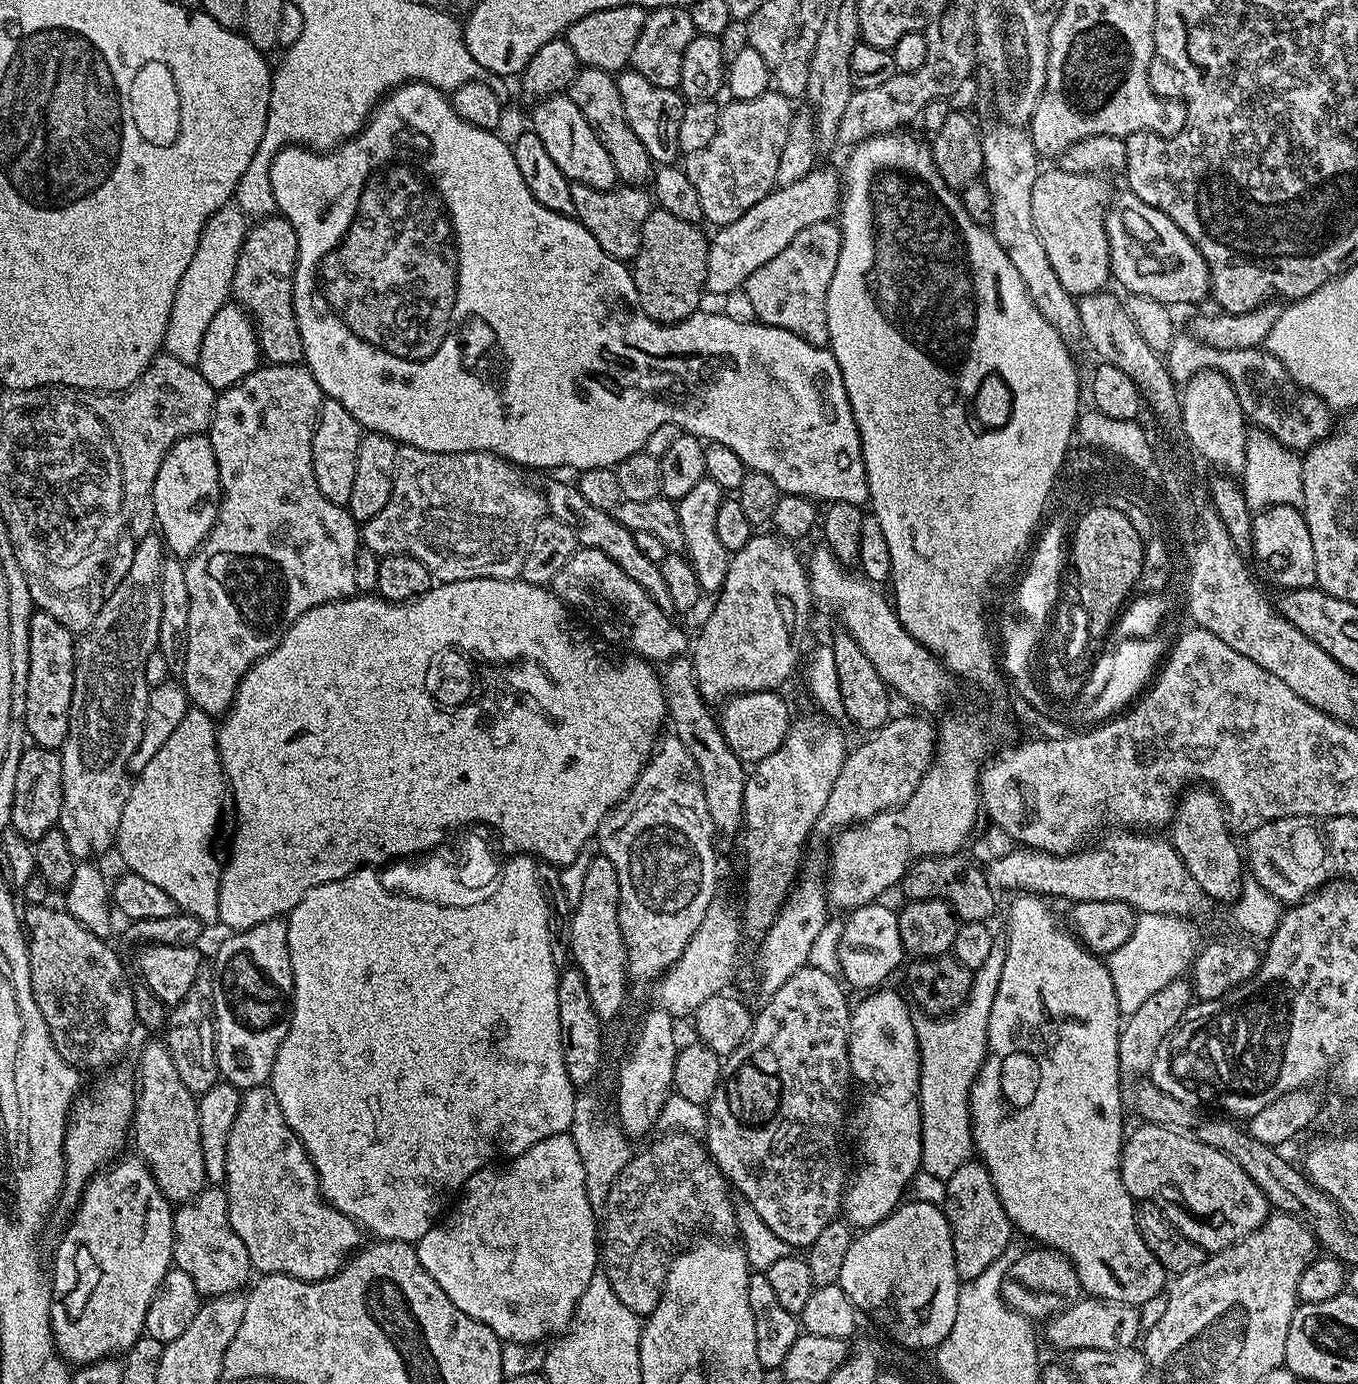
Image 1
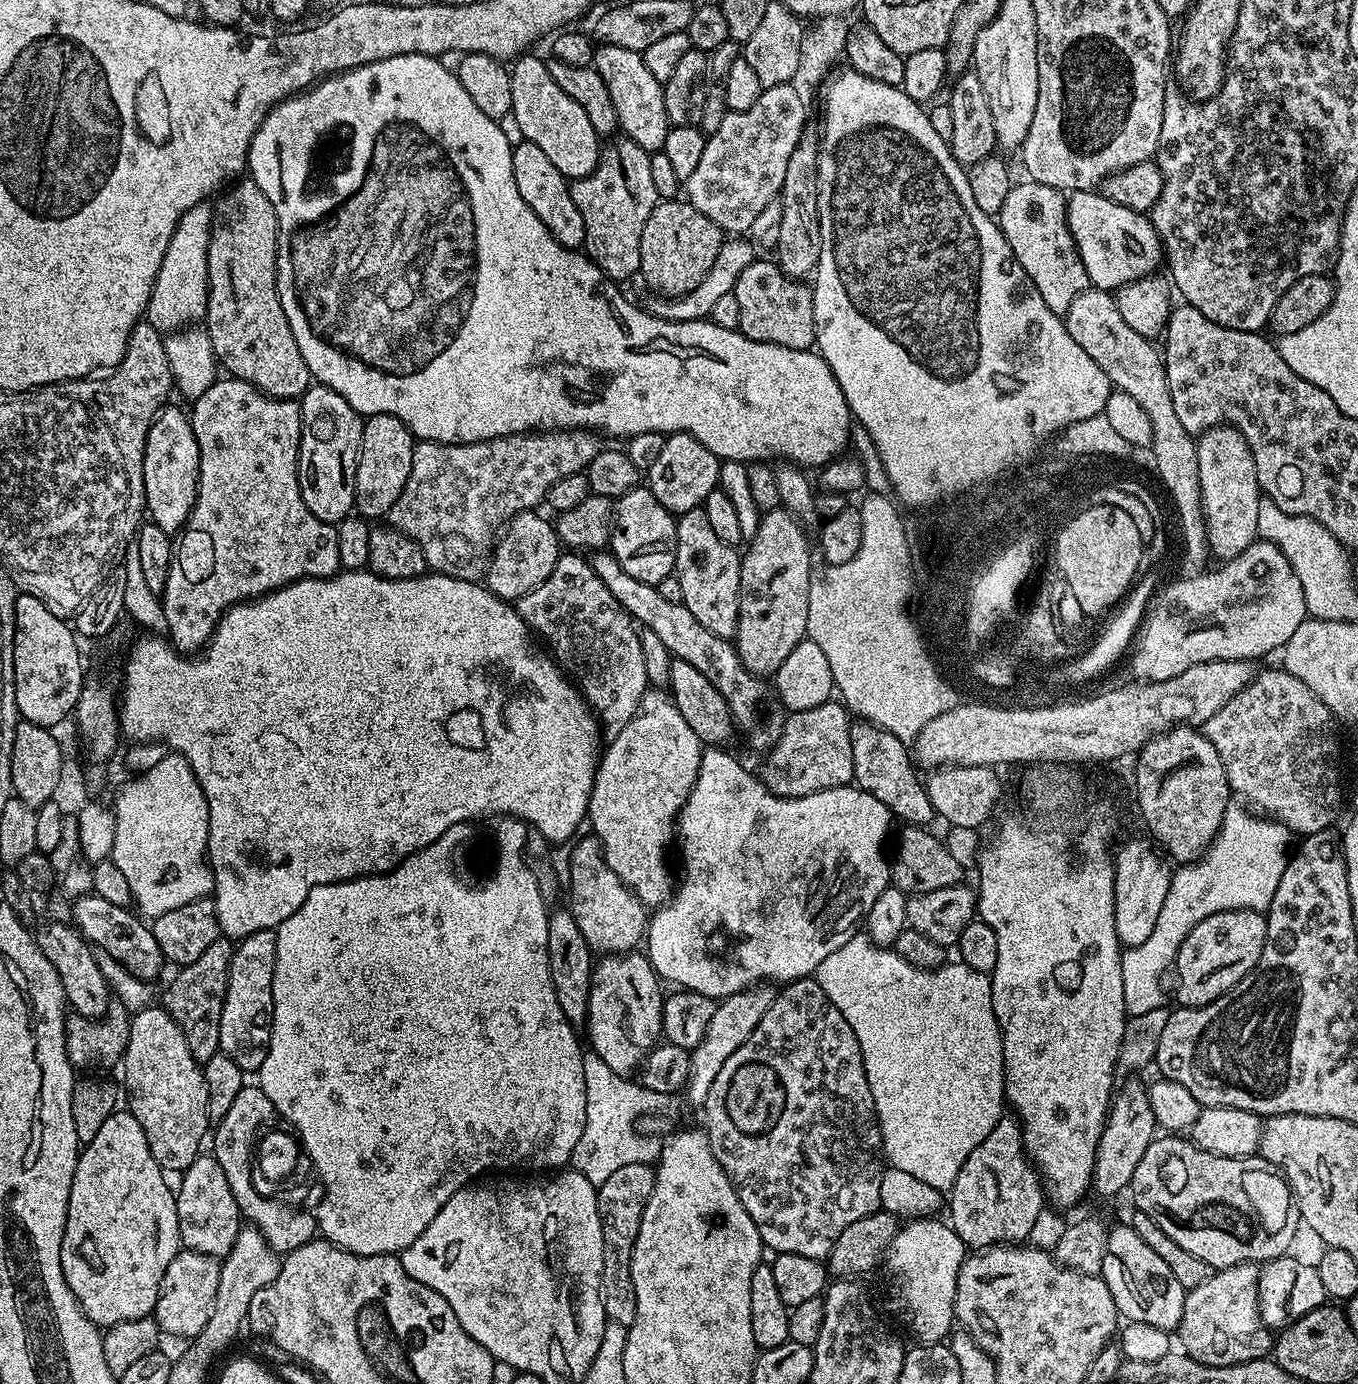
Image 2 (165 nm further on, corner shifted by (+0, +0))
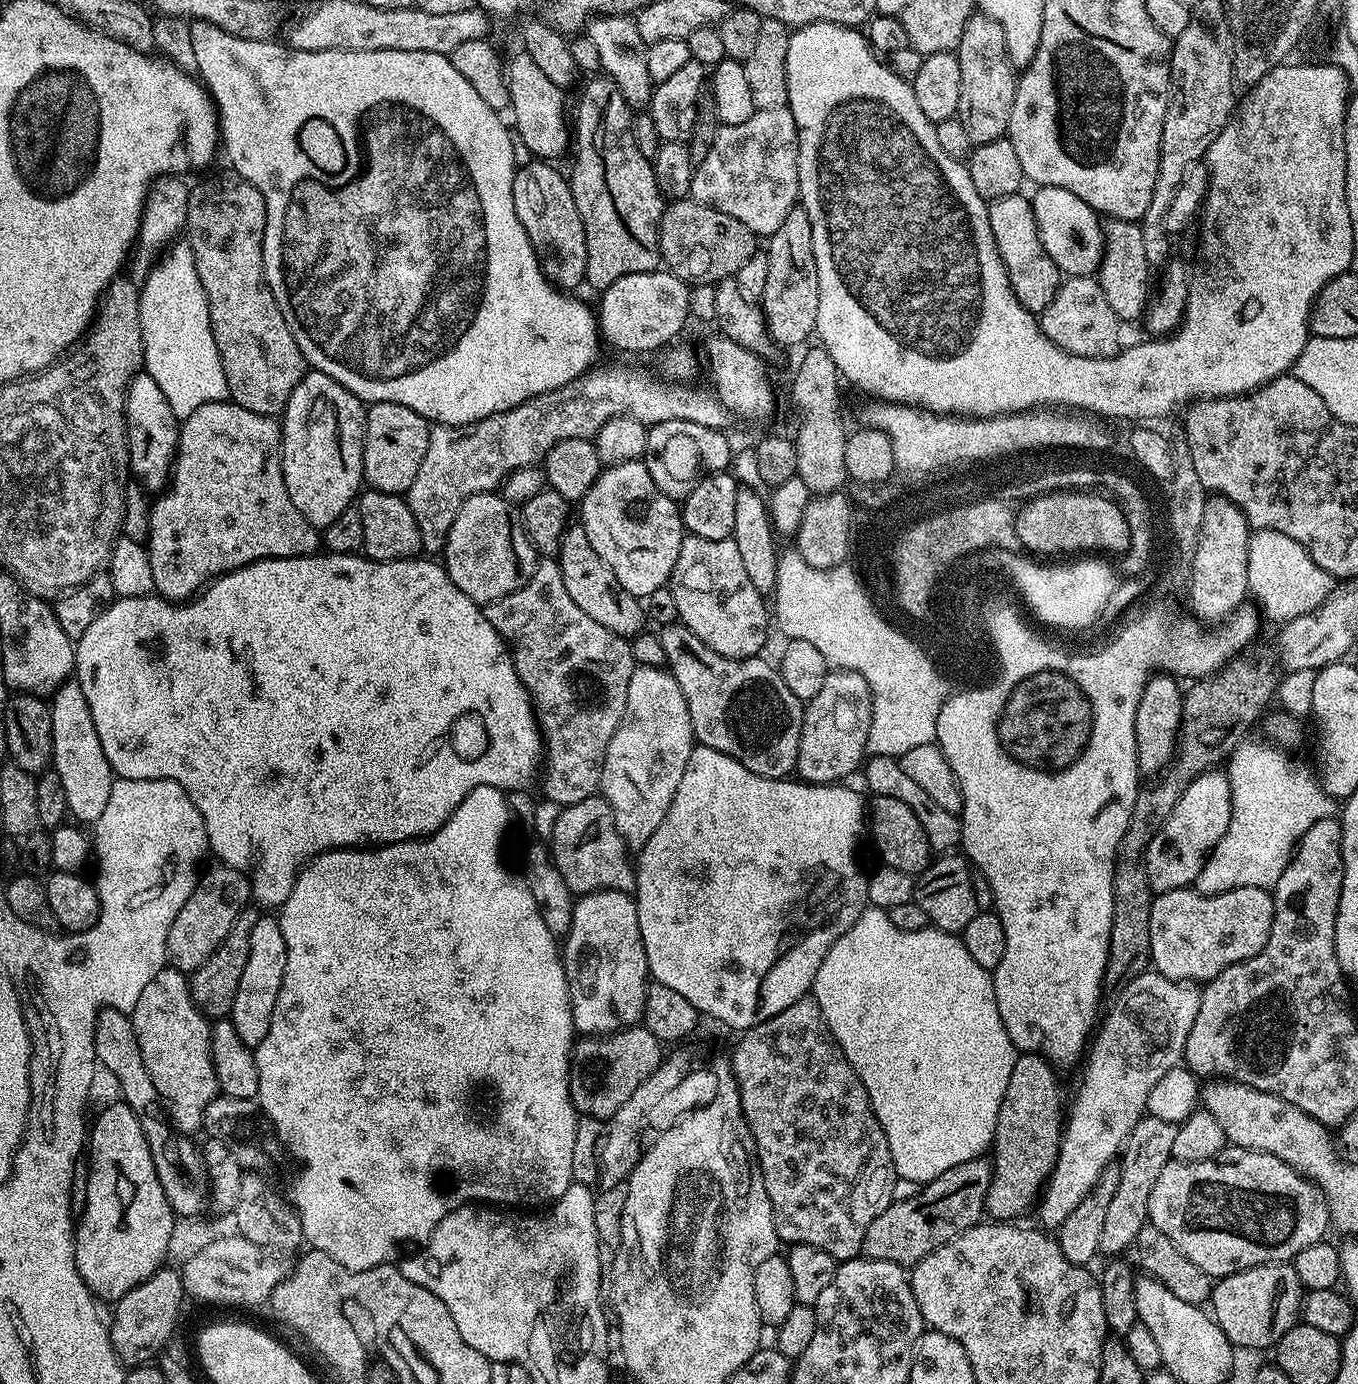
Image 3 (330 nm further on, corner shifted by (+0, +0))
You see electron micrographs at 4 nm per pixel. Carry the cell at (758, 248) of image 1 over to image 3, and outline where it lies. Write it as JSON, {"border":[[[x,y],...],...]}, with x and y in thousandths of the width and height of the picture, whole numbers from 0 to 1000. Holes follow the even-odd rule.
{"border":[[[484,195],[482,197],[473,197],[473,198],[461,198],[455,201],[448,208],[441,212],[442,223],[440,222],[440,233],[442,241],[446,249],[454,251],[457,254],[480,254],[494,249],[495,246],[504,237],[504,233],[507,233],[508,226],[507,225],[507,206],[499,202],[495,197]]]}

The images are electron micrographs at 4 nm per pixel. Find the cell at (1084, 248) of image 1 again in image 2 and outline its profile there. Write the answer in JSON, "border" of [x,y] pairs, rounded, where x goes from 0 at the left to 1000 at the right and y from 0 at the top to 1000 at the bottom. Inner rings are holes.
{"border":[[[759,129],[755,131],[755,133],[746,132],[744,140],[741,140],[741,146],[738,146],[738,152],[735,155],[736,168],[741,172],[747,186],[753,192],[758,204],[761,204],[764,212],[767,212],[767,218],[770,218],[770,221],[773,221],[775,225],[783,227],[788,224],[788,218],[791,218],[793,212],[802,207],[800,192],[797,192],[797,186],[786,165],[784,139],[780,136],[764,133]]]}

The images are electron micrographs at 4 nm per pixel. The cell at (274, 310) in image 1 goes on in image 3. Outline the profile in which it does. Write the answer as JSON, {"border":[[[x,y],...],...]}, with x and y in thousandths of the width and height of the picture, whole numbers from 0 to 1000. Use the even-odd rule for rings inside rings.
{"border":[[[173,126],[167,126],[153,127],[148,133],[141,134],[135,161],[137,175],[141,181],[141,189],[146,195],[149,210],[152,210],[155,236],[163,259],[163,267],[166,270],[166,279],[171,291],[181,296],[187,296],[187,299],[205,301],[212,292],[216,279],[222,276],[225,261],[194,200],[196,146],[184,132]]]}

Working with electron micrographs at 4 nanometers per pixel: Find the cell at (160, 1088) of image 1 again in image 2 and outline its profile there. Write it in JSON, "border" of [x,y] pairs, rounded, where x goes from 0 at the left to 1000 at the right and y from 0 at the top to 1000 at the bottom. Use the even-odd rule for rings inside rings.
{"border":[[[107,727],[96,735],[95,741],[95,754],[92,757],[90,765],[91,770],[91,788],[94,788],[94,803],[102,808],[102,814],[108,819],[108,825],[110,828],[110,834],[118,840],[118,843],[124,848],[135,848],[148,835],[152,822],[155,818],[153,809],[153,791],[152,790],[152,779],[148,767],[144,766],[140,760],[137,747],[133,740],[128,737],[119,727]]]}

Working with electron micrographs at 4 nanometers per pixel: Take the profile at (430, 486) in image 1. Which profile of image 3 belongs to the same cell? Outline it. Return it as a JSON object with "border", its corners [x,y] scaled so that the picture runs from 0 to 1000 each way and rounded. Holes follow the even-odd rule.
{"border":[[[437,264],[429,272],[426,272],[417,279],[409,280],[402,285],[396,285],[376,296],[361,299],[348,306],[339,306],[336,309],[330,306],[323,306],[316,311],[314,331],[311,331],[311,337],[308,337],[308,342],[299,356],[302,368],[308,377],[309,389],[313,397],[316,396],[321,400],[326,397],[331,380],[334,380],[334,374],[340,363],[343,363],[343,360],[356,355],[365,355],[376,342],[391,335],[397,336],[402,327],[417,316],[436,318],[441,309],[448,305],[451,301],[467,302],[476,308],[494,303],[504,303],[514,305],[514,308],[533,311],[535,310],[536,306],[540,306],[541,301],[538,298],[533,295],[532,290],[528,289],[524,283],[506,283],[504,281],[506,280],[489,273],[482,275],[479,270],[473,269],[471,266],[442,265]]]}

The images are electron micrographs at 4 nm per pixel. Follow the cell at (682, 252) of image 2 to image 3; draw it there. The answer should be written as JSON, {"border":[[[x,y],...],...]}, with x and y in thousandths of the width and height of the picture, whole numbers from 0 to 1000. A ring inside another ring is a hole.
{"border":[[[509,143],[494,145],[486,158],[486,186],[488,193],[510,207],[527,206],[529,202],[541,200],[542,197],[546,195],[546,192],[549,192],[549,189],[552,189],[552,186],[558,181],[557,176],[558,176],[557,168],[546,163],[543,158],[538,158],[538,155],[532,155],[523,149],[513,147]]]}

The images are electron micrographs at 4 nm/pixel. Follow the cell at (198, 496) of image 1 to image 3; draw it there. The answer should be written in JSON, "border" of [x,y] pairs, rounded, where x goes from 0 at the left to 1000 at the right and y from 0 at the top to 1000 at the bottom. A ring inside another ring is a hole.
{"border":[[[108,268],[101,269],[99,273],[94,277],[94,287],[91,289],[91,304],[94,306],[94,337],[99,349],[112,357],[123,353],[127,343],[127,335],[130,332],[133,306],[128,296],[125,296],[125,290],[122,290],[119,282],[116,282],[116,276],[113,276],[113,273],[110,273]]]}

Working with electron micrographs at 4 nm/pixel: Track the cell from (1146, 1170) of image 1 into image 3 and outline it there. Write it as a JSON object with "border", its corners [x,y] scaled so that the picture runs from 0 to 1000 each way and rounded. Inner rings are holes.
{"border":[[[902,829],[893,838],[885,840],[870,840],[861,838],[847,860],[845,880],[853,886],[856,892],[862,894],[862,897],[893,923],[905,922],[927,913],[939,913],[951,911],[962,900],[976,895],[979,889],[978,869],[966,853],[958,850],[940,835],[932,832],[924,832],[920,829]]]}

